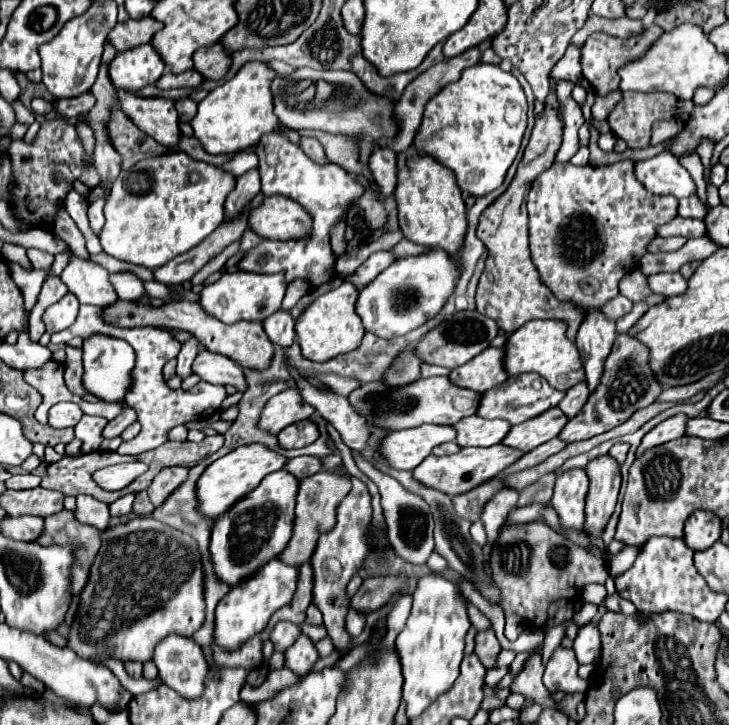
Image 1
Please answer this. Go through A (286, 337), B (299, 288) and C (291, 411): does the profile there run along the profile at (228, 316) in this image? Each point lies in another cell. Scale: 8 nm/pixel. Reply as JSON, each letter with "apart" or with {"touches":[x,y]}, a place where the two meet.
{"A":{"touches":[270,315]},"B":{"touches":[282,298]},"C":"apart"}

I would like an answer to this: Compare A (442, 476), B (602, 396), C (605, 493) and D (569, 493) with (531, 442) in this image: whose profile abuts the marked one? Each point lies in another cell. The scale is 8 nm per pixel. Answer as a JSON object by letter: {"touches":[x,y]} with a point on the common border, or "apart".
{"A":{"touches":[512,447]},"B":{"touches":[563,427]},"C":"apart","D":"apart"}

